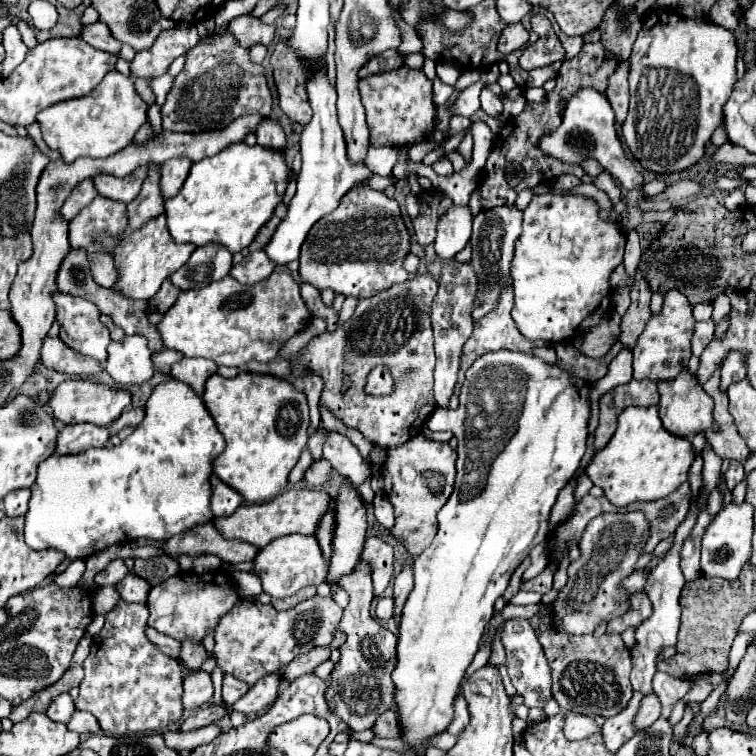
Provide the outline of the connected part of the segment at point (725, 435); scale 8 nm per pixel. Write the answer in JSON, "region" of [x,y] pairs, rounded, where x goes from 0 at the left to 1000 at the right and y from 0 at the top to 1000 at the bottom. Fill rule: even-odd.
{"region":[[[947,492],[944,500],[929,508],[929,513],[944,526],[942,550],[947,558],[947,569],[942,569],[942,574],[934,574],[934,579],[952,606],[984,608],[992,601],[992,595],[987,595],[987,587],[971,563],[971,556],[963,545],[963,526],[950,516],[950,508],[952,508],[952,492]]]}

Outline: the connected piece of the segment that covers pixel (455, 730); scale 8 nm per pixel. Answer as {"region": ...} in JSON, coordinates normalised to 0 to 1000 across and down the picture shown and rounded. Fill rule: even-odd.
{"region":[[[606,918],[603,921],[603,934],[601,934],[601,939],[603,939],[603,944],[601,944],[601,950],[598,950],[598,955],[593,958],[593,968],[595,971],[601,971],[601,974],[606,974],[608,971],[608,966],[619,958],[619,937],[616,937],[616,926],[614,926],[614,921],[611,918]]]}

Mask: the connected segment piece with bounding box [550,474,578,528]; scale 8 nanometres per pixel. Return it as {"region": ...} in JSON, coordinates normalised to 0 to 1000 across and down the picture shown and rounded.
{"region":[[[765,627],[746,643],[746,648],[741,648],[735,667],[730,669],[730,680],[728,680],[728,698],[735,698],[741,690],[746,690],[759,672],[759,648],[762,648],[762,635]]]}

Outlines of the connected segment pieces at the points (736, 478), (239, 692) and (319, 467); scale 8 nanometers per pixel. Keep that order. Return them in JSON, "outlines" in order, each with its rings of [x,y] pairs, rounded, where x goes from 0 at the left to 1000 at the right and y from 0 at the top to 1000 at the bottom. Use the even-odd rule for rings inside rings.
{"outlines":[[[[968,611],[958,630],[960,630],[960,643],[963,643],[963,648],[968,648],[968,646],[981,635],[981,630],[984,630],[981,614],[979,614],[979,611]]],[[[304,892],[296,894],[296,905],[294,905],[294,926],[307,934],[312,926],[317,926],[325,915],[331,913],[331,907],[325,902],[317,902],[315,897],[307,897]]],[[[429,606],[421,611],[413,611],[413,616],[405,622],[402,632],[410,643],[418,643],[418,646],[426,643],[437,632],[437,611],[431,611]]]]}

